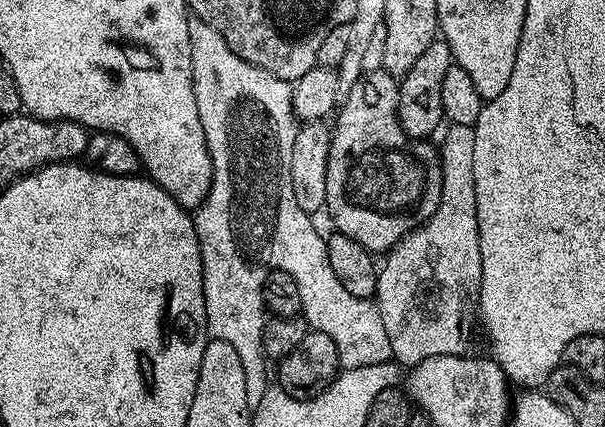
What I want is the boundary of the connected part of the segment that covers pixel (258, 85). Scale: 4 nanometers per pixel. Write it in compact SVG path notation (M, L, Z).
M192 17L189 24L189 48L197 112L201 116L201 128L205 128L205 140L213 164L209 196L193 214L203 261L207 333L211 338L225 340L225 344L237 351L237 357L245 368L245 400L249 408L251 411L257 408L269 385L269 362L263 352L263 285L273 270L294 274L297 292L301 292L302 317L306 318L311 330L325 332L325 336L333 340L343 370L392 361L388 333L385 332L376 303L370 298L358 298L351 292L345 292L341 280L337 280L333 267L329 265L324 235L315 231L311 223L314 221L307 216L279 218L279 205L283 197L286 199L289 194L289 156L293 156L293 140L297 129L291 99L292 83L241 60L241 56L229 48L221 32L217 32L217 28L196 17Z

